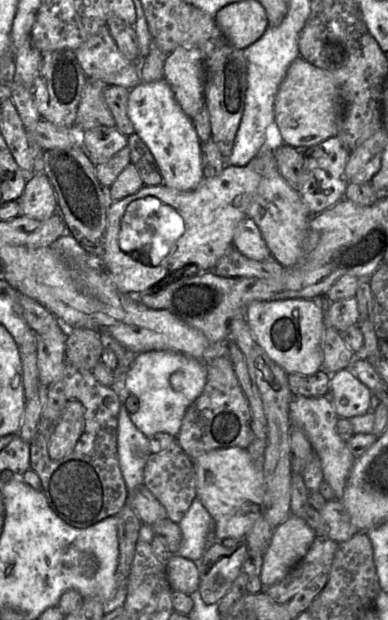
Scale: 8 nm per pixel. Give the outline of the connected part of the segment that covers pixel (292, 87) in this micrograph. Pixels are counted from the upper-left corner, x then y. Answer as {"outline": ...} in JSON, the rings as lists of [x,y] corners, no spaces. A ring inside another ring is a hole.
{"outline":[[[299,56],[288,68],[274,103],[275,122],[285,144],[303,150],[337,134],[342,99],[335,77]]]}

